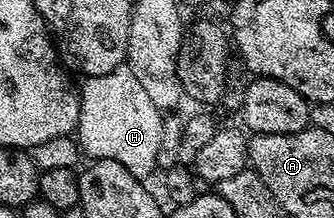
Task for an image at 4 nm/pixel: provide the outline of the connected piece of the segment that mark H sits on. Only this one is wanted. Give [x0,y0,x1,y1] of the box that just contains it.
[75,63,164,179]

